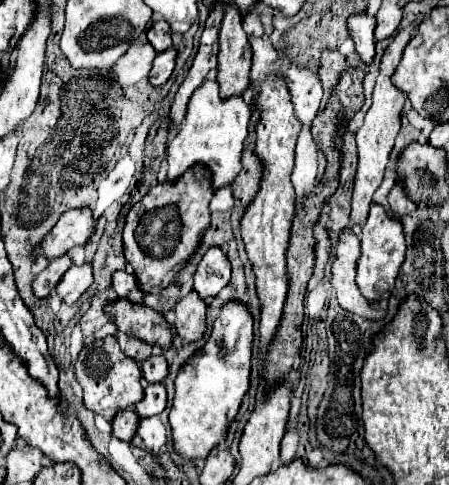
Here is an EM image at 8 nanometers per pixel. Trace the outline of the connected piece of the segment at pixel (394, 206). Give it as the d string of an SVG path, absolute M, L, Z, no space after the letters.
M394 185L394 189L392 189L390 195L388 195L388 203L390 203L392 213L398 215L398 217L402 217L402 215L406 215L406 213L412 213L412 211L416 209L416 205L404 195L404 191L402 191L400 185Z

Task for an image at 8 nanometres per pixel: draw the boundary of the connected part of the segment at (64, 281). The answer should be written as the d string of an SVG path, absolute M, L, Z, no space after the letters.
M84 263L82 267L72 265L54 287L54 293L60 295L60 299L66 305L74 305L90 285L92 285L92 267L88 263Z

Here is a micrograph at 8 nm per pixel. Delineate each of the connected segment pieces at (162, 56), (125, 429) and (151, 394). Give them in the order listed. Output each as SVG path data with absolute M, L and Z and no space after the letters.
M166 49L164 53L158 53L156 55L154 65L152 65L152 71L148 75L150 85L160 87L160 85L164 85L168 81L168 77L174 71L174 59L176 59L176 51L174 49Z
M122 409L122 413L116 413L112 421L112 435L122 441L132 441L136 435L140 417L134 413L134 409Z
M152 383L144 389L144 399L136 405L136 413L140 417L160 415L166 407L166 389L162 383Z

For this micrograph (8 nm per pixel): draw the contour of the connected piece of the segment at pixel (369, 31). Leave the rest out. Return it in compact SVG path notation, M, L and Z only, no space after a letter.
M364 13L362 15L352 15L348 19L348 27L350 27L350 37L354 39L354 45L356 45L356 51L358 51L360 59L366 65L372 65L374 55L376 55L376 41L374 41L376 21L366 17Z

